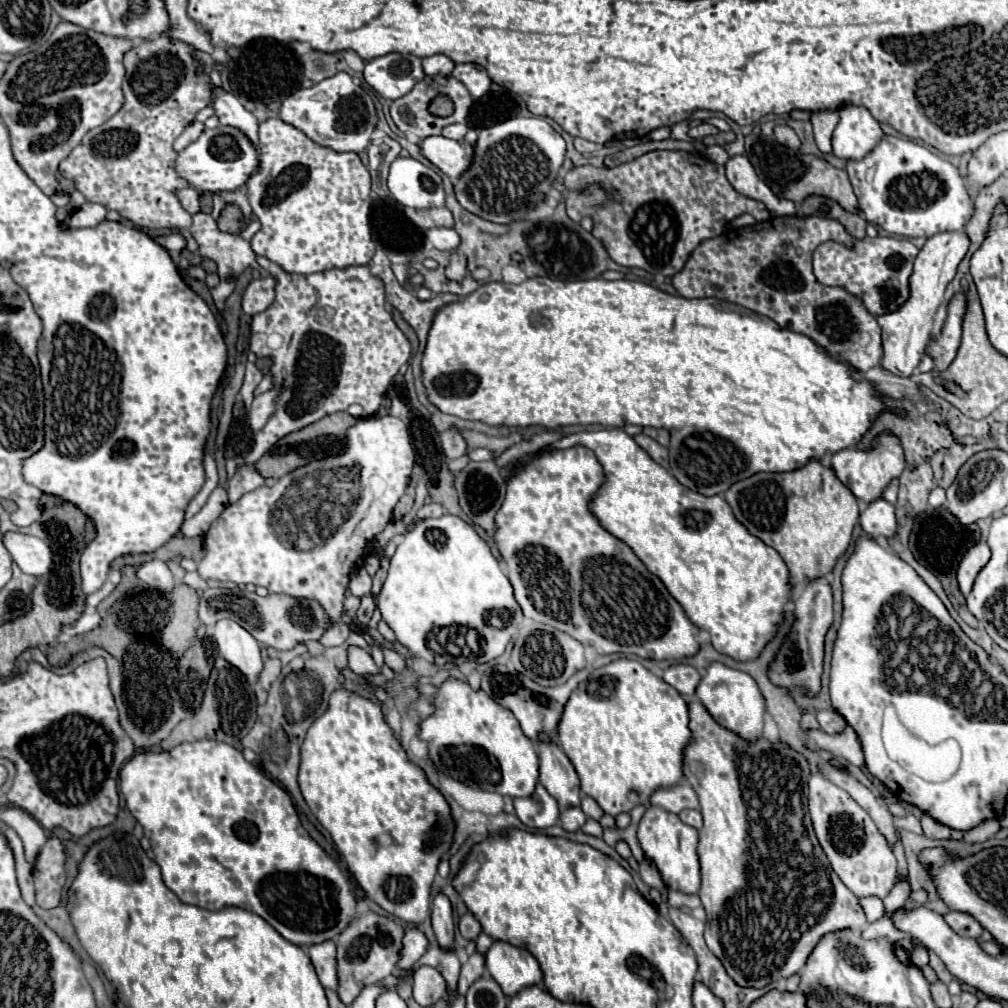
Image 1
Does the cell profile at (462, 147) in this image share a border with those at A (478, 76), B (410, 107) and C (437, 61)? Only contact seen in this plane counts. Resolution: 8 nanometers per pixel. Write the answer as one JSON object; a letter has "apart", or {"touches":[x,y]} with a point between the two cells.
{"A":"apart","B":{"touches":[432,135]},"C":"apart"}

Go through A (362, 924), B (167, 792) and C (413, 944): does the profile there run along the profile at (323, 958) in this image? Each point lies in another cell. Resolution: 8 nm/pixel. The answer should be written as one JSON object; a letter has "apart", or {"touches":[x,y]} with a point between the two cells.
{"A":{"touches":[335,966]},"B":{"touches":[322,941]},"C":"apart"}

